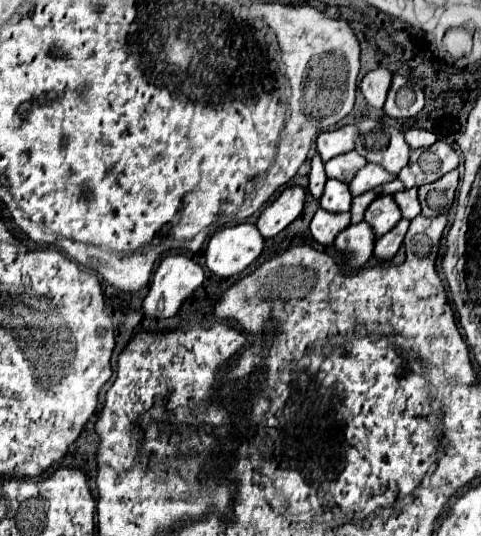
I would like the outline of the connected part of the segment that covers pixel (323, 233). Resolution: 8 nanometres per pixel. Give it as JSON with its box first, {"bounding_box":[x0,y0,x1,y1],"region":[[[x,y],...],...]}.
{"bounding_box":[311,209,351,245],"region":[[[317,209],[313,221],[311,221],[311,235],[321,245],[333,245],[337,233],[341,233],[345,227],[349,227],[351,215],[349,213],[329,213],[325,209]]]}

